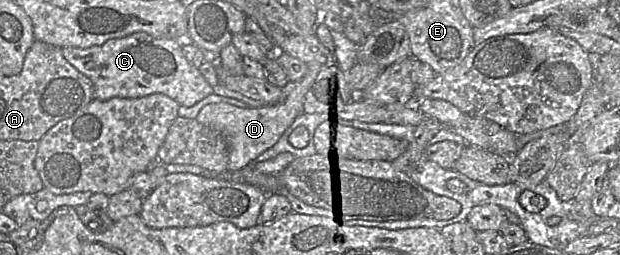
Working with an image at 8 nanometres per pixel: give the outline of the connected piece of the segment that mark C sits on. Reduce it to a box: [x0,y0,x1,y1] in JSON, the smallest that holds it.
[62,32,213,107]

